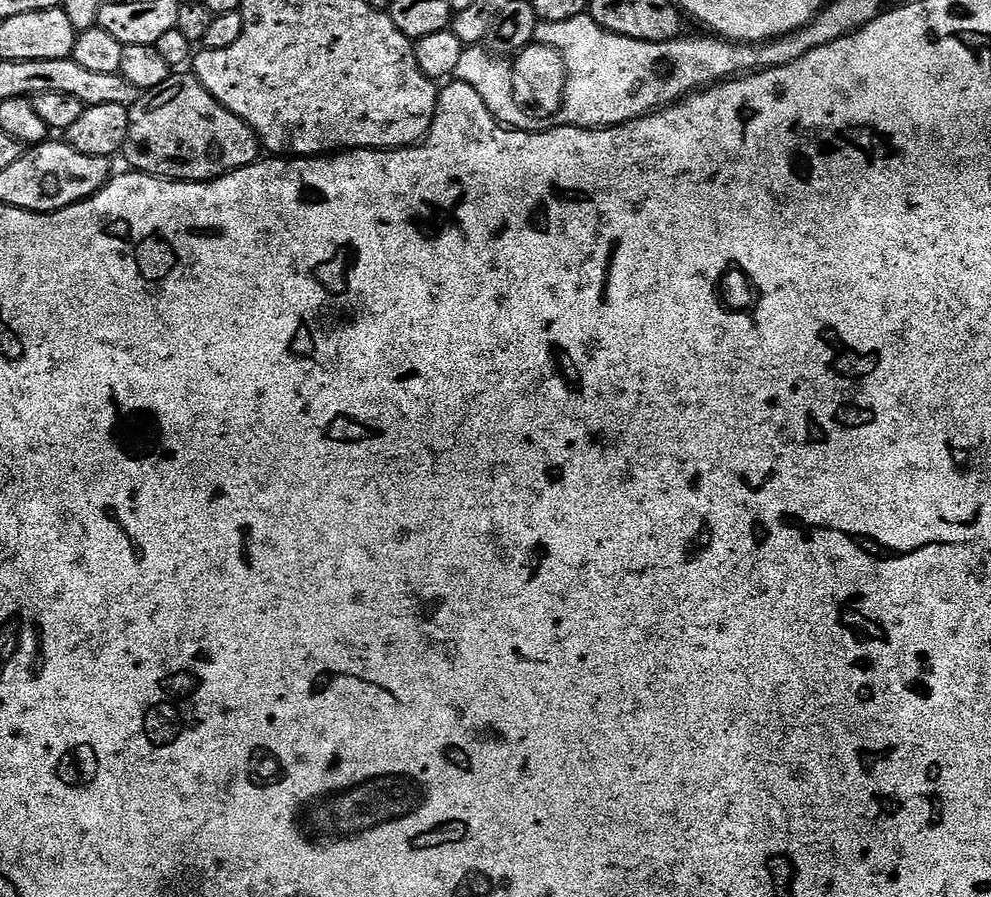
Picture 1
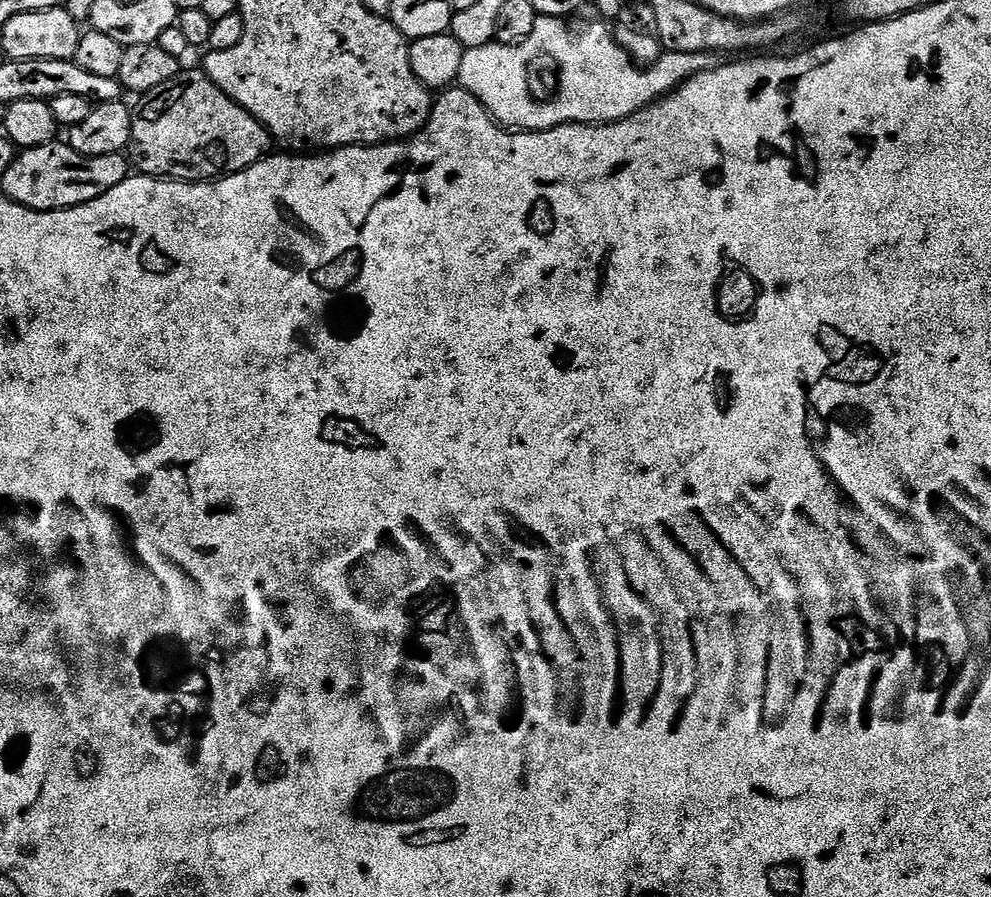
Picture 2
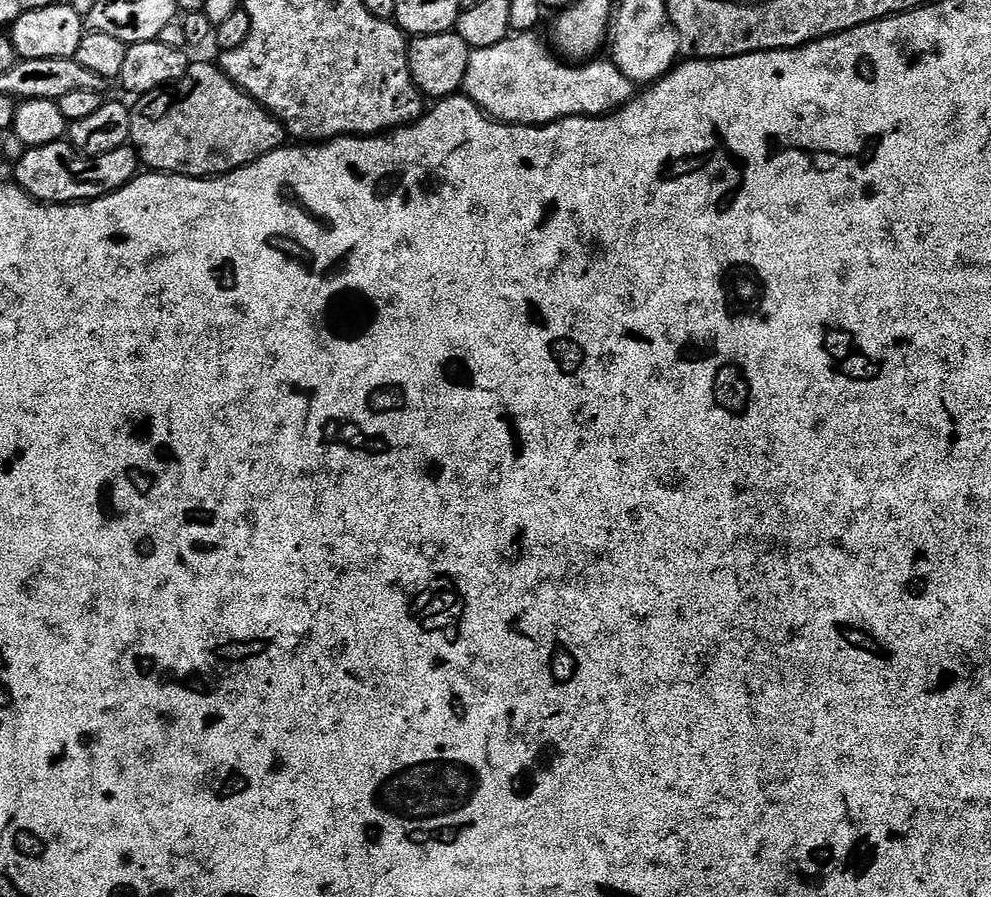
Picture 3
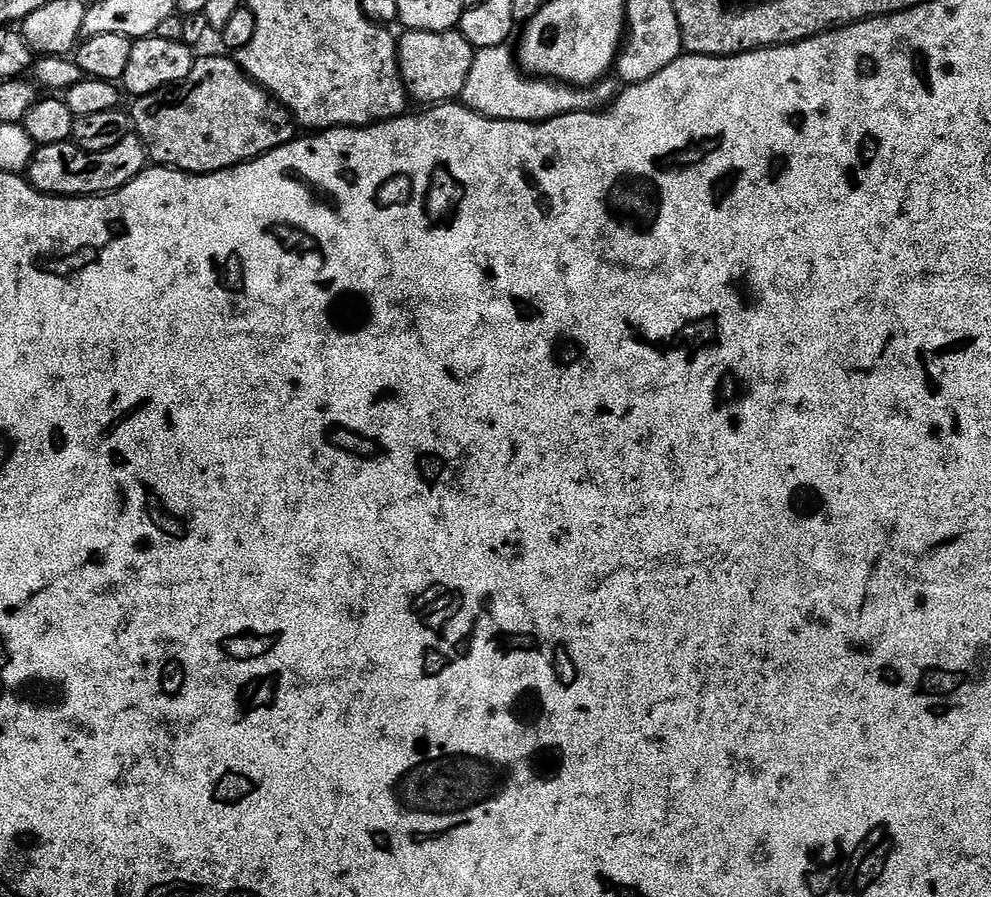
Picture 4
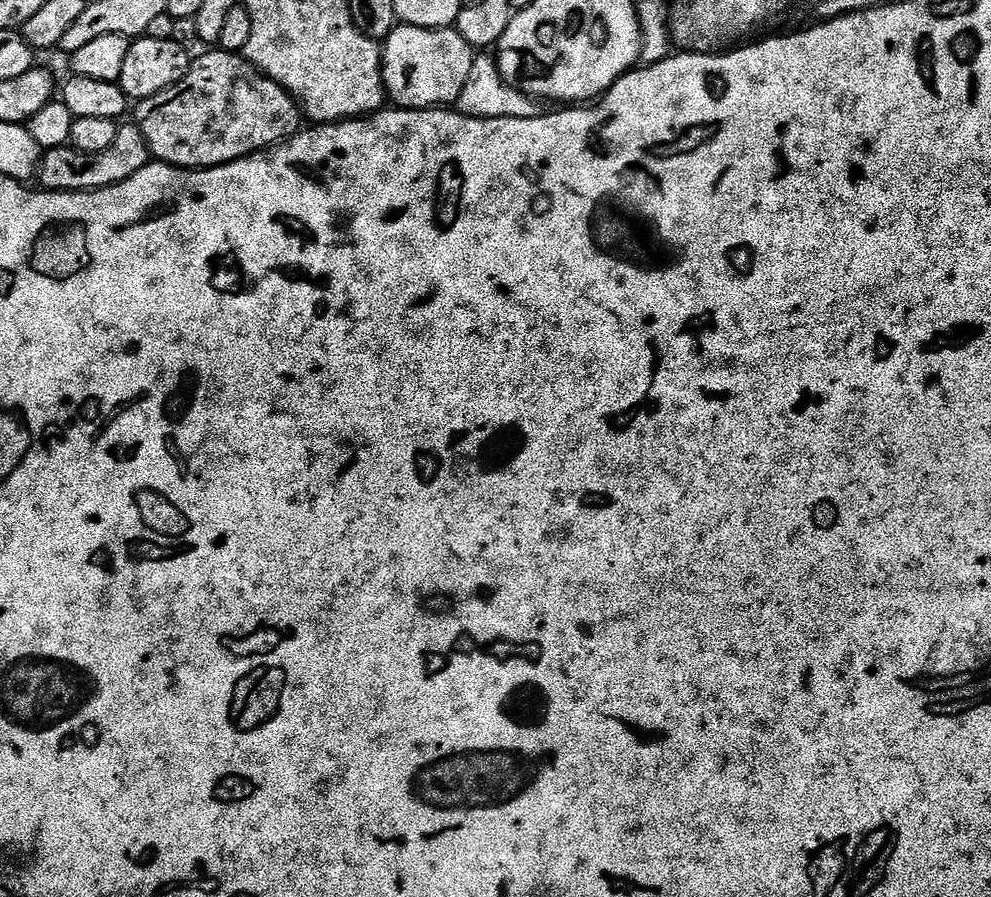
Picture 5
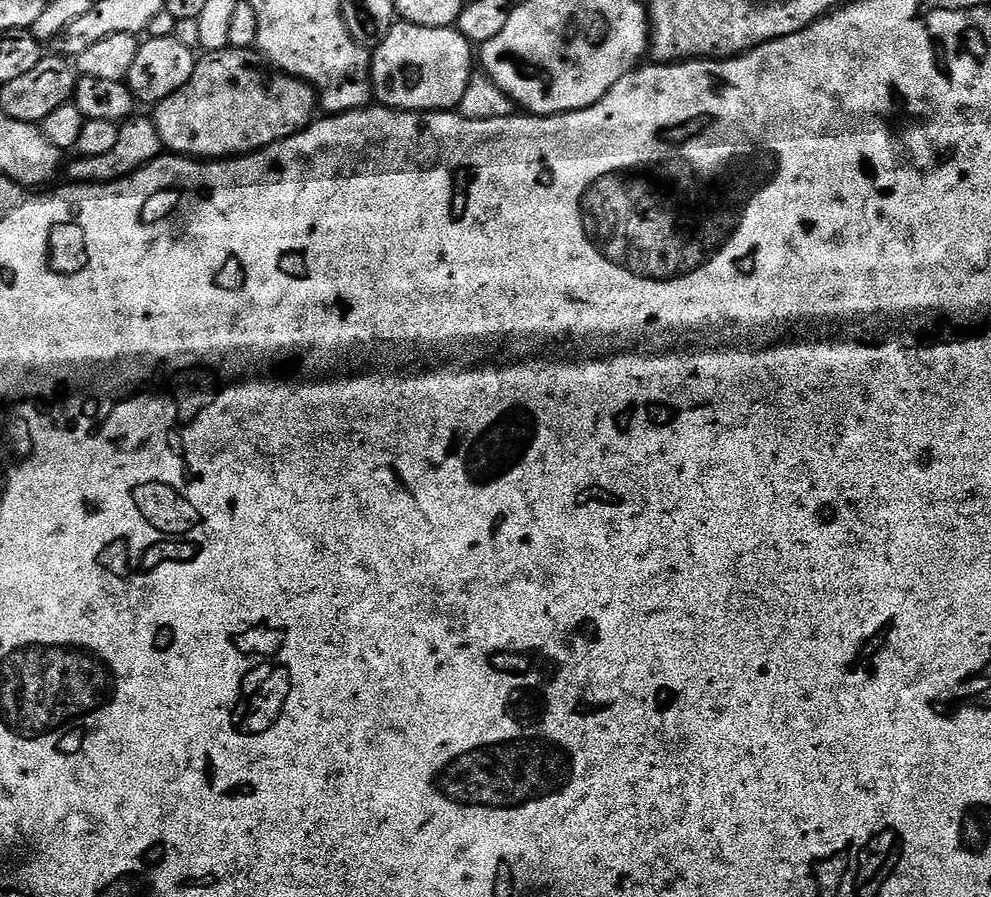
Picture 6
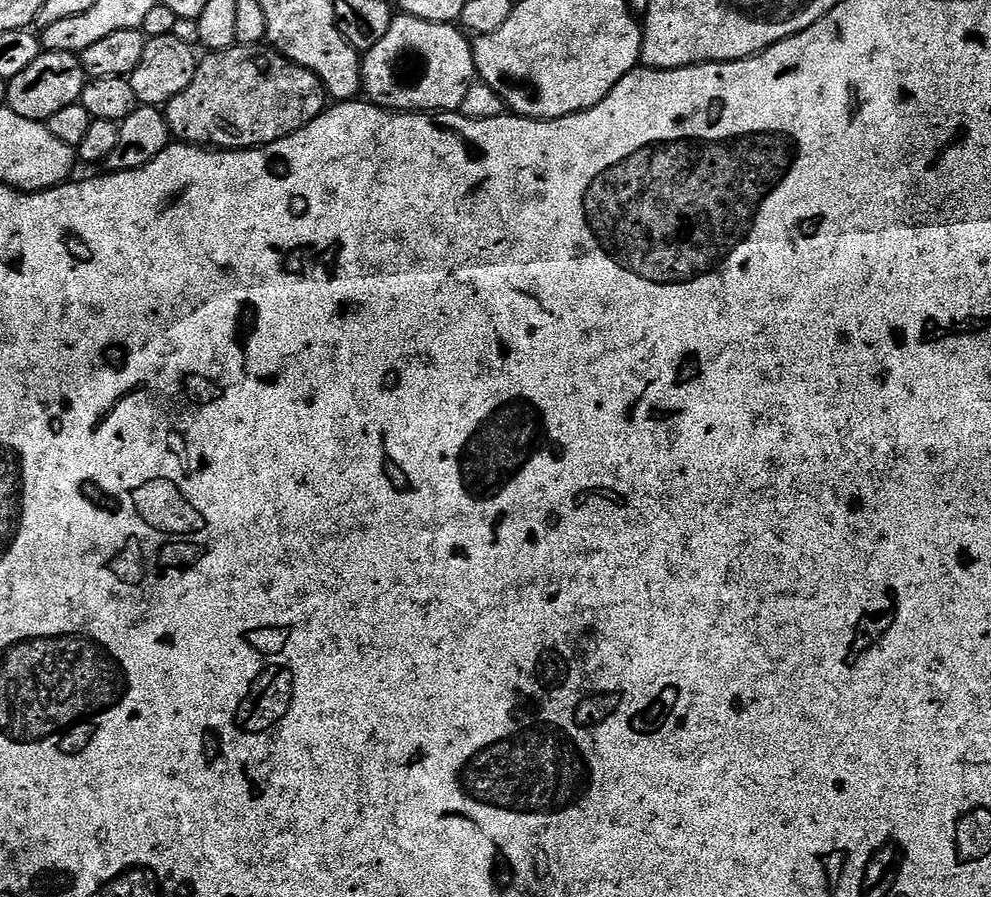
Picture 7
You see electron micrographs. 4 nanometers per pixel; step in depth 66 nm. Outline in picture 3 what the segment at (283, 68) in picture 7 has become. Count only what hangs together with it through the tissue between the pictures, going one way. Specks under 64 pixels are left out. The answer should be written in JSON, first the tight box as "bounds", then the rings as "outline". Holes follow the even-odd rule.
{"bounds":[130,62,286,176],"outline":[[[216,62],[189,63],[186,74],[178,83],[169,84],[166,88],[159,88],[139,97],[131,105],[131,110],[130,144],[140,157],[141,165],[145,169],[170,176],[223,176],[226,172],[253,164],[258,158],[283,148],[286,144],[283,124],[275,116],[271,116],[252,96],[245,94]]]}

